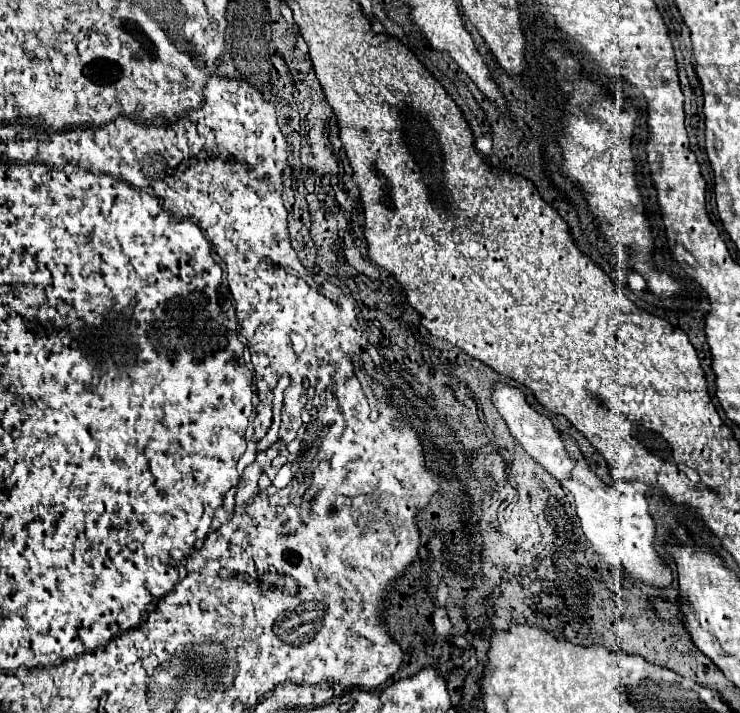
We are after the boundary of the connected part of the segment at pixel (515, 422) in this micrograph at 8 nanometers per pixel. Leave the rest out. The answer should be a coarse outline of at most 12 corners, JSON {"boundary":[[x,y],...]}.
{"boundary":[[493,384],[493,406],[511,436],[553,478],[575,460],[551,420],[519,388]]}

